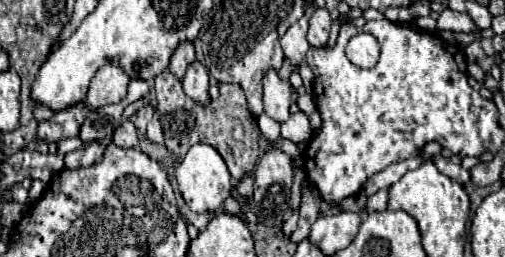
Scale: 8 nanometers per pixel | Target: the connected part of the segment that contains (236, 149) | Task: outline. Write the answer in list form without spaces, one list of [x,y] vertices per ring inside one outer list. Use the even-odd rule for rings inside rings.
[[[167,71],[155,77],[157,89],[157,107],[153,115],[153,123],[159,125],[163,133],[165,147],[175,153],[179,159],[187,153],[187,149],[195,143],[207,143],[215,147],[225,159],[235,181],[243,179],[251,173],[259,161],[259,127],[257,119],[249,113],[245,93],[239,85],[219,85],[221,95],[217,101],[211,101],[207,107],[195,105],[185,93],[181,83]]]

